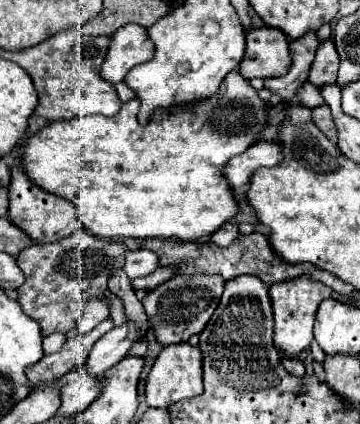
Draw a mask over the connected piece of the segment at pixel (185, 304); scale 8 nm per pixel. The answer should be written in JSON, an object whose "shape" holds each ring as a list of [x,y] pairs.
{"shape":[[[177,275],[157,285],[153,291],[147,291],[143,297],[143,307],[155,331],[155,339],[161,345],[175,345],[185,343],[191,335],[201,333],[219,305],[223,285],[223,277],[217,275]]]}

